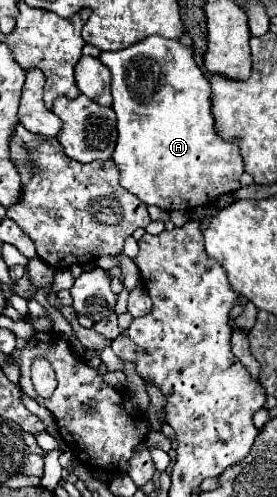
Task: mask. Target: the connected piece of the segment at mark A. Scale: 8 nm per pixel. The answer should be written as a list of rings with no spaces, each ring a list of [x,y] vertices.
[[[152,35],[120,51],[102,51],[98,59],[112,73],[112,109],[118,117],[118,143],[112,161],[120,171],[120,185],[126,191],[148,207],[156,205],[164,211],[192,211],[240,187],[240,175],[244,173],[242,155],[236,143],[218,139],[214,131],[210,115],[210,81],[198,69],[192,49],[184,47],[180,41]]]

